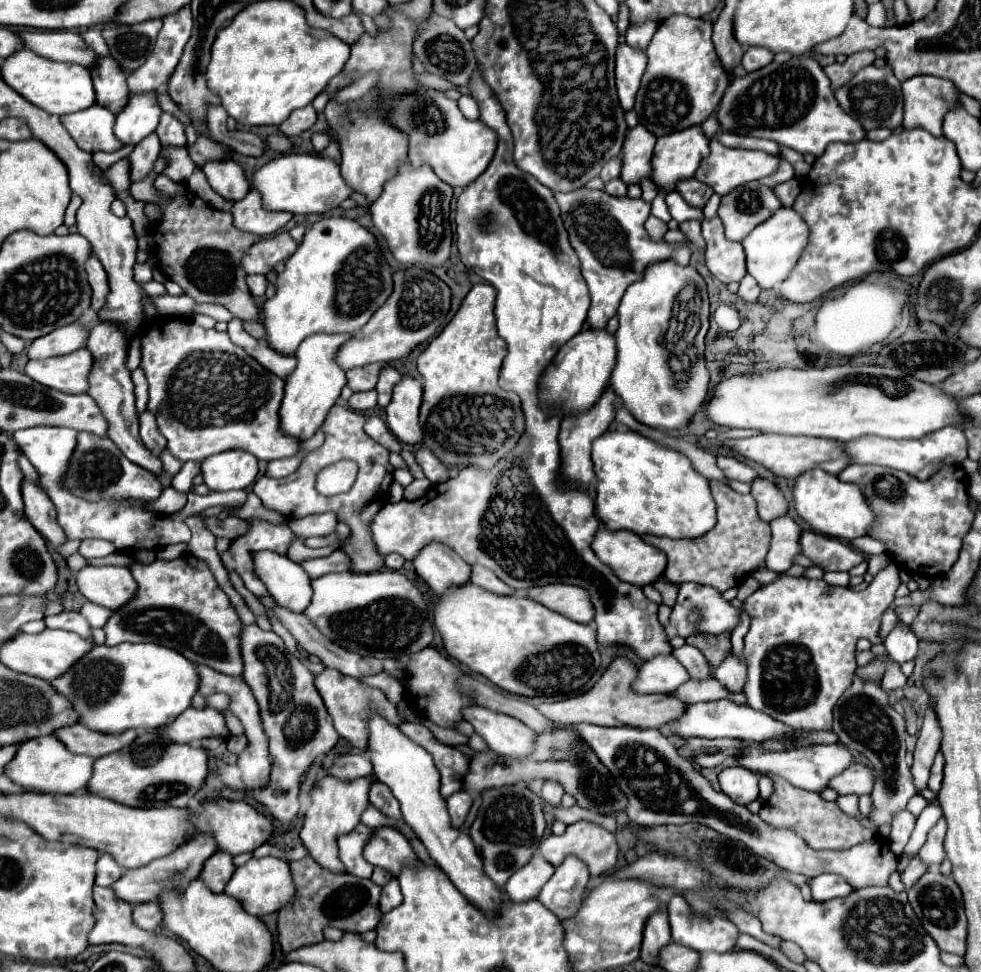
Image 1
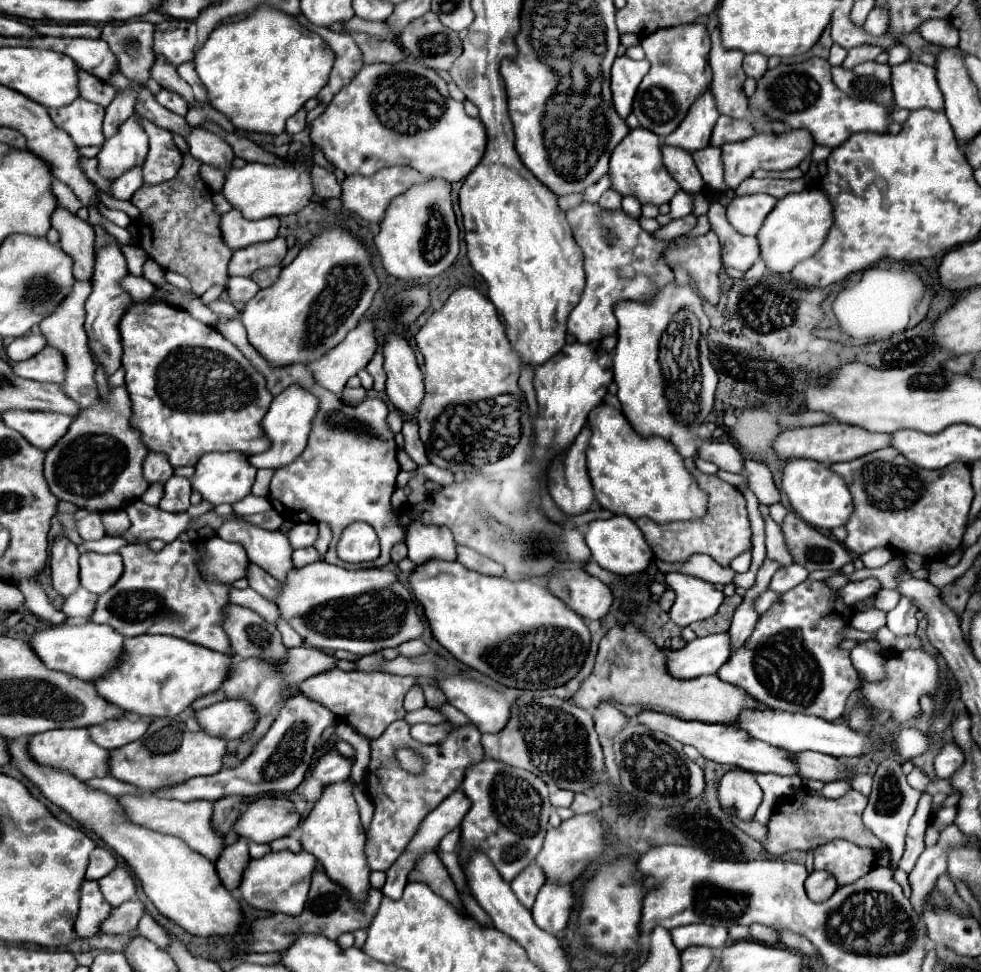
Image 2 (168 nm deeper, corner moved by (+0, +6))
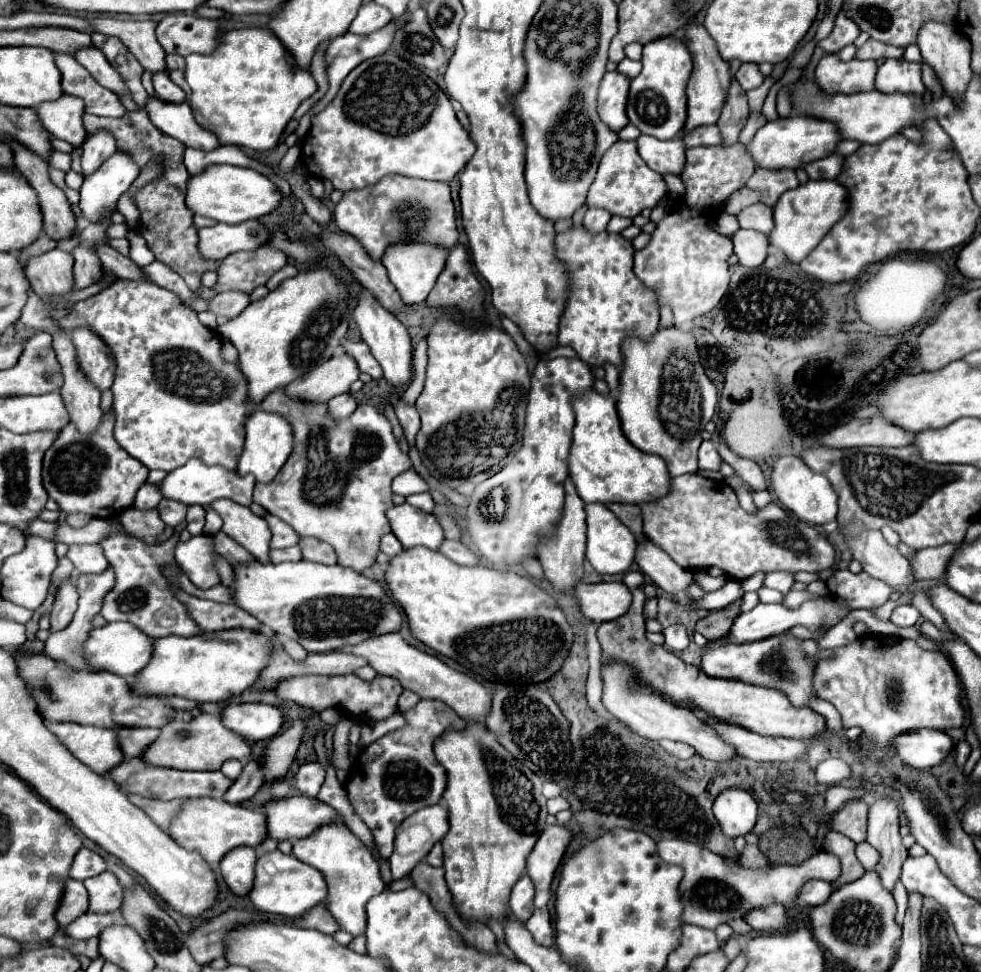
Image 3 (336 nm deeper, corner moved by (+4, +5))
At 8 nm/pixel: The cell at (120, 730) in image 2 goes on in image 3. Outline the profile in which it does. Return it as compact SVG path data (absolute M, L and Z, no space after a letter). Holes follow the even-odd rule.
M120 727L116 729L118 735L118 745L124 751L124 757L132 759L142 753L158 735L160 729L150 729L150 727Z

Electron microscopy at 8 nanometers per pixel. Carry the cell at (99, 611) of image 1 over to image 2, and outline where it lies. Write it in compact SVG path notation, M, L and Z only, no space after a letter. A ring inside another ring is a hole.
M78 588L62 606L62 612L66 616L90 616L96 606L96 594L90 594L86 588Z

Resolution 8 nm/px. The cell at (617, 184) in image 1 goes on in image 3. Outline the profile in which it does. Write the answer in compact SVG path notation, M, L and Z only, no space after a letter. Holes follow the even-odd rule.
M588 209L588 213L584 215L584 227L590 229L592 233L604 231L608 221L610 221L610 213L606 213L606 209Z

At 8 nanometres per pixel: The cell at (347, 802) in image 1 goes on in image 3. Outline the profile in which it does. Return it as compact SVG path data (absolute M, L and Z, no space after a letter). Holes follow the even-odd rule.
M334 821L322 825L304 839L296 839L292 853L302 863L312 865L324 873L324 879L328 881L328 909L340 927L354 937L362 935L366 931L366 903L384 891L378 861L372 857L368 847L344 823Z

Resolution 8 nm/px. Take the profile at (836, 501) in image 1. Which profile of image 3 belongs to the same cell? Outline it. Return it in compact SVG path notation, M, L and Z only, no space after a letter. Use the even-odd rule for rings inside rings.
M780 457L774 463L770 481L780 503L788 511L792 511L800 521L806 521L810 525L824 525L836 519L836 513L838 513L836 491L832 489L832 485L828 485L828 479L824 475L808 469L808 465L804 465L800 457Z

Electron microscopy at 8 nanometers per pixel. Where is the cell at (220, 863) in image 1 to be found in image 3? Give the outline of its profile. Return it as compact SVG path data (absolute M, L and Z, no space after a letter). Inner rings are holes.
M236 847L224 855L220 861L220 873L232 893L246 895L252 889L256 859L252 847Z

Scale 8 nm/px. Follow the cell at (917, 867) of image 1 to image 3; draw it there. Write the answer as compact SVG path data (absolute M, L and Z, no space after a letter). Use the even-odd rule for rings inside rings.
M900 881L896 883L896 889L892 891L894 893L894 901L896 901L896 905L898 905L898 913L896 913L896 921L898 923L902 923L902 919L904 919L904 911L906 911L906 889L904 889L904 885L900 885Z

